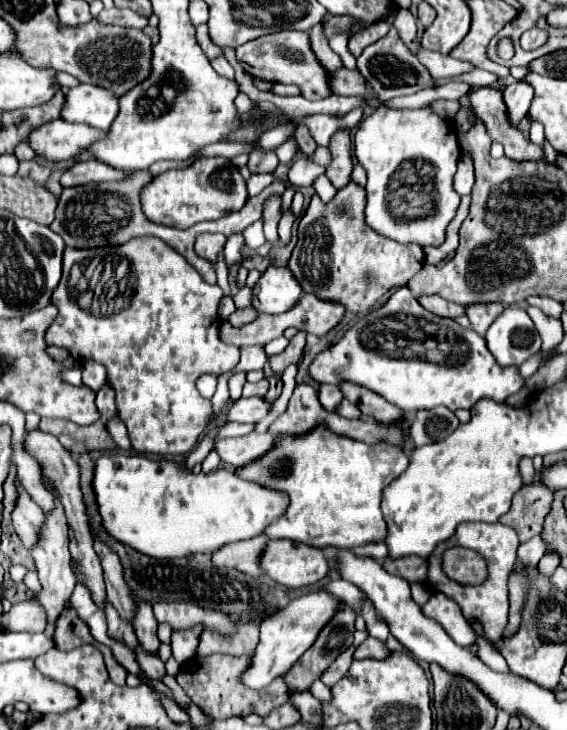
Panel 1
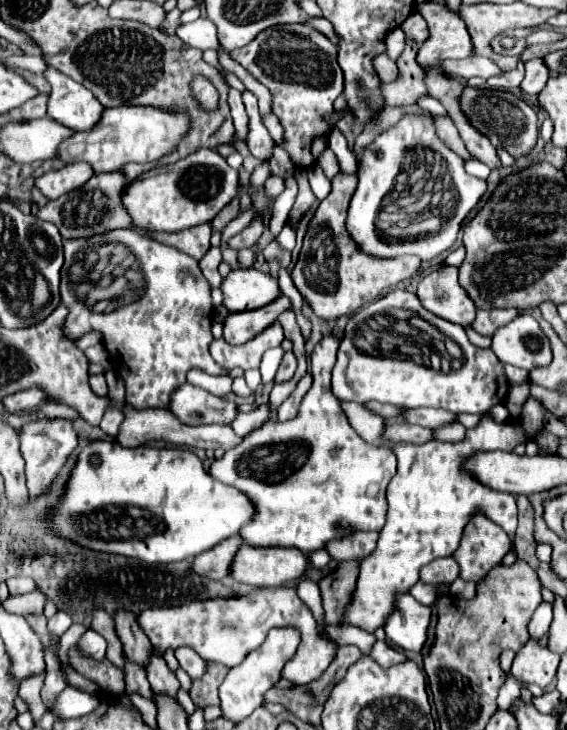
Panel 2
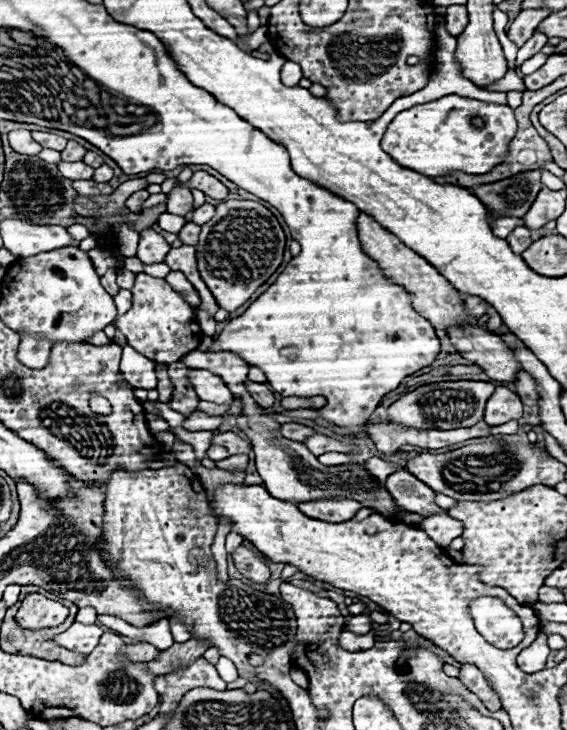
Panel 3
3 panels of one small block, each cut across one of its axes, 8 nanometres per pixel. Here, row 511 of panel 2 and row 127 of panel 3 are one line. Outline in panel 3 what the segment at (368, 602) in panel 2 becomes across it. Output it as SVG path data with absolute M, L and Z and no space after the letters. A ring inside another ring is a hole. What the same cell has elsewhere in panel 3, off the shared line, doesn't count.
M444 96L440 100L428 102L428 104L418 104L408 110L402 110L396 114L396 118L390 122L380 146L386 150L398 164L416 170L424 176L436 178L436 176L448 176L452 172L464 172L464 174L486 174L490 172L496 164L502 164L506 156L506 148L510 142L510 136L516 132L516 120L514 120L514 110L504 104L488 104L464 96ZM480 116L484 120L482 128L476 128L472 124L472 118Z

